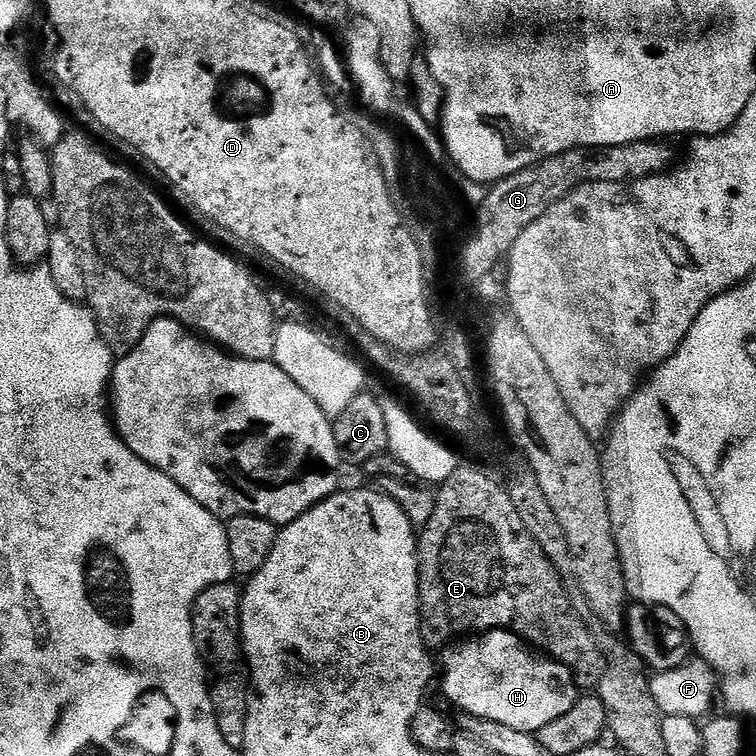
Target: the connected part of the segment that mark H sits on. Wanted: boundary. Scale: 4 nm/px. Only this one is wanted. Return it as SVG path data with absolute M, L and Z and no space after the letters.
M497 630L475 638L464 638L453 643L444 654L444 696L450 703L457 704L461 713L502 722L506 726L514 726L514 730L535 734L546 726L546 722L562 718L562 714L566 714L578 699L578 685L572 671L557 660L537 654L513 632Z

